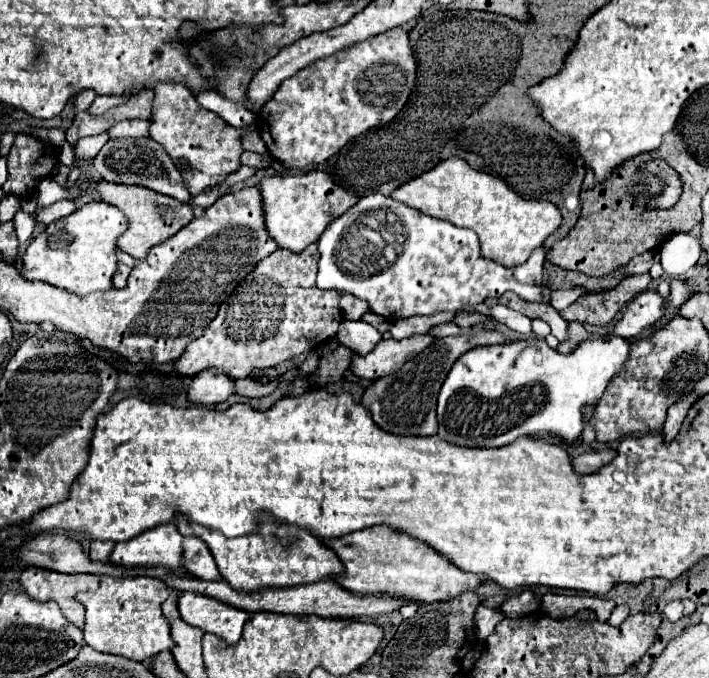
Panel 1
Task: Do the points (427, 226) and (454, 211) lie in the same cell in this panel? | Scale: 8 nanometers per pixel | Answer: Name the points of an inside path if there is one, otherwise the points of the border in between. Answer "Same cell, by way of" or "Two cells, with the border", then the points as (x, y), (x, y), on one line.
Two cells, with the border (398, 200), (406, 204), (406, 206), (410, 206), (410, 208), (432, 216), (432, 218), (447, 220), (460, 228), (472, 229), (478, 235), (479, 243)

